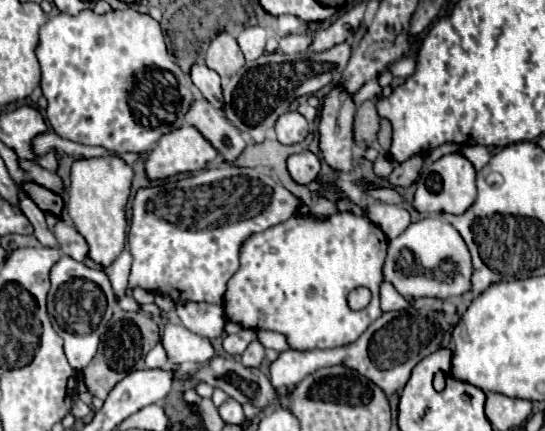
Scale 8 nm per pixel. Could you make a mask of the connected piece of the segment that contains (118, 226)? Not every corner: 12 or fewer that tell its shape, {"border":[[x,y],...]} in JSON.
{"border":[[76,159],[70,221],[108,265],[126,243],[132,167]]}

